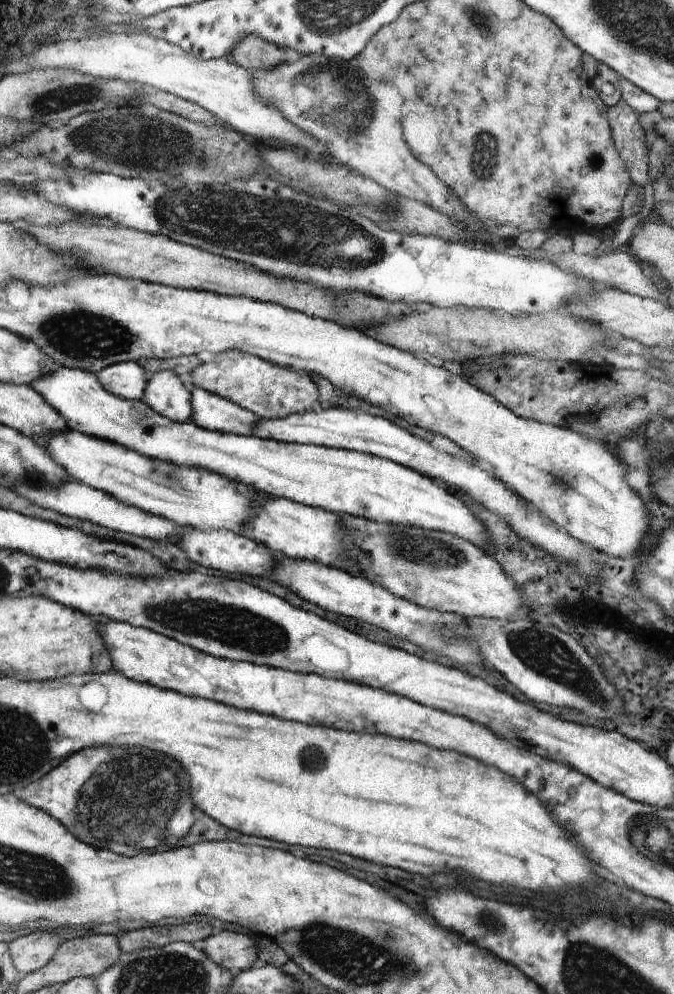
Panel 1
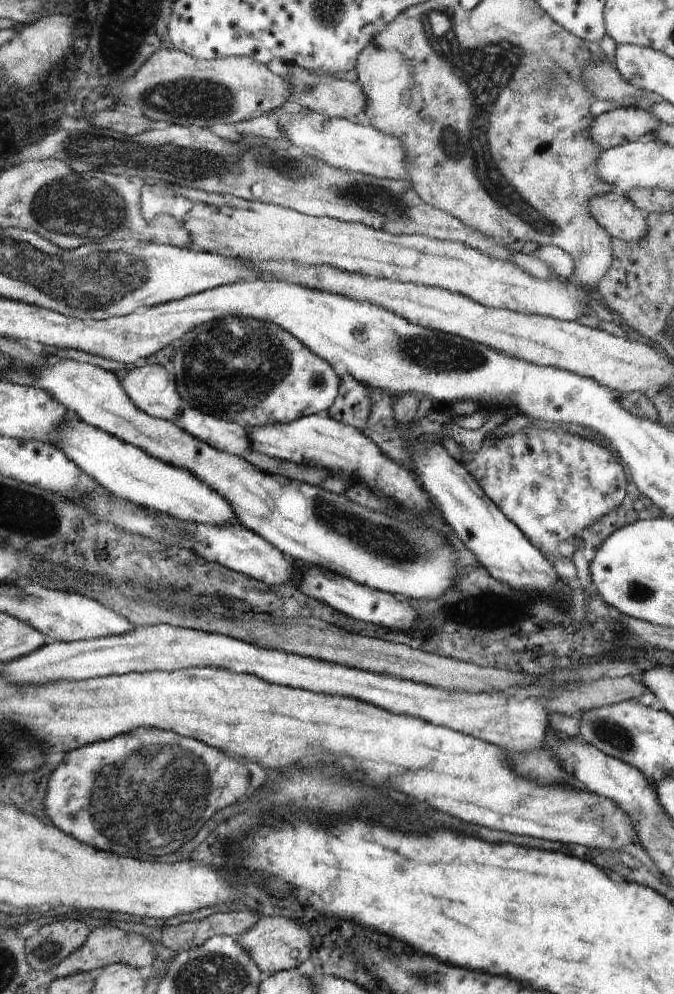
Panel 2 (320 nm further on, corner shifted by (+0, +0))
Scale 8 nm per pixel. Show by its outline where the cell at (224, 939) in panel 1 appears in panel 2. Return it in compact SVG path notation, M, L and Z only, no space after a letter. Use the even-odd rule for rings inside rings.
M282 916L262 917L252 926L250 930L244 932L240 936L240 940L236 940L238 946L250 955L250 958L260 968L263 976L270 972L280 972L288 970L288 968L296 968L300 966L312 950L312 936L306 928L302 928L302 924L298 924L296 920L290 918L282 918Z

